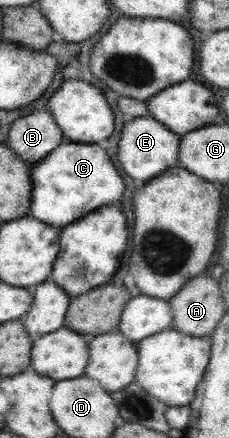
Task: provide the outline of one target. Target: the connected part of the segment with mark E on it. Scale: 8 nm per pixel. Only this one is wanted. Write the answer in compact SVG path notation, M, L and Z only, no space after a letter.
M152 117L134 118L123 123L117 143L118 169L132 179L152 179L166 168L180 165L177 159L179 139L167 127Z

